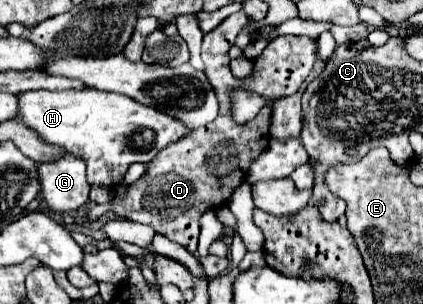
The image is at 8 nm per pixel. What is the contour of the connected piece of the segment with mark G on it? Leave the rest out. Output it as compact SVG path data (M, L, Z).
M65 154L53 162L41 162L39 172L39 196L57 212L69 212L81 208L89 200L89 186L85 180L85 166L81 158Z

